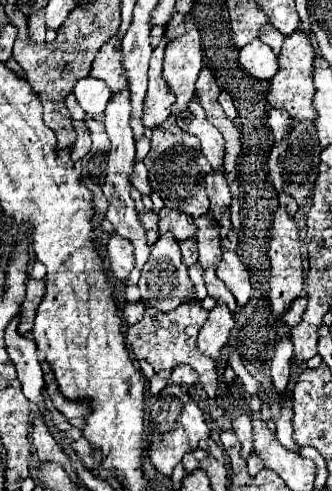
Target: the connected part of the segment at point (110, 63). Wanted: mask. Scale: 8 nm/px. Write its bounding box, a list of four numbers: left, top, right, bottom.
[90,38,128,96]

